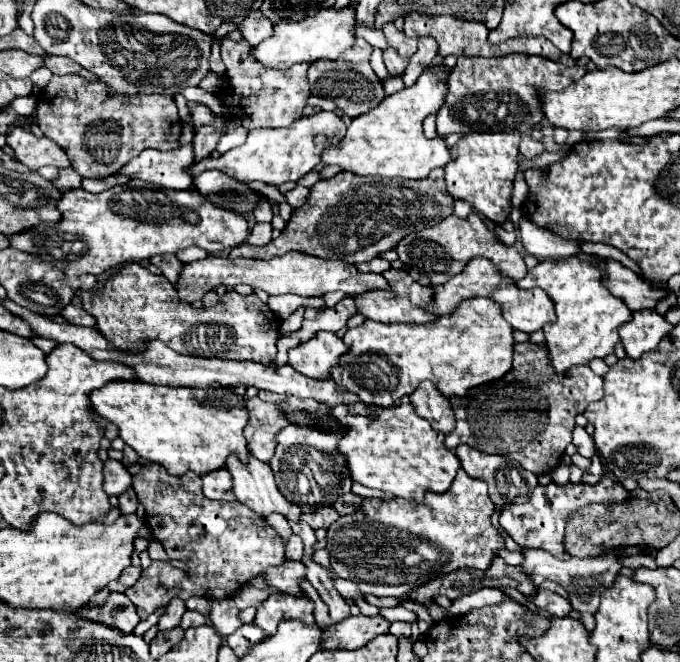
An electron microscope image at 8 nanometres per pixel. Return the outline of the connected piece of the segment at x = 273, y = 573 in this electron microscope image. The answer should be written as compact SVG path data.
M284 561L278 567L268 567L264 579L268 587L274 587L286 595L300 593L300 577L306 575L306 567L300 561Z

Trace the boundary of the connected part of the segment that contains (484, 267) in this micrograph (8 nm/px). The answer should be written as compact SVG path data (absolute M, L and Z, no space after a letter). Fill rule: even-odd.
M476 257L476 261L470 261L468 269L464 269L464 273L452 277L444 285L436 285L434 291L436 291L436 297L426 309L436 313L436 315L452 313L460 301L466 301L466 299L472 299L472 297L488 297L488 299L500 301L500 305L504 305L504 317L508 317L508 323L512 323L512 327L518 329L518 331L534 333L534 331L542 329L546 323L556 321L554 303L550 301L548 293L544 293L542 289L524 291L524 289L516 287L514 281L508 281L508 277L504 277L498 271L498 267L492 265L492 261L488 261L484 257Z

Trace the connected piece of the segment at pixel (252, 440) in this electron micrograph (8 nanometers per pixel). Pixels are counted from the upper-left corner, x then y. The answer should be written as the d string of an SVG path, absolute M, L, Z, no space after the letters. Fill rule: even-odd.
M258 397L248 399L246 405L250 413L250 423L244 429L244 435L248 437L248 449L258 461L270 463L276 449L276 435L290 421L278 409L278 405L264 403Z

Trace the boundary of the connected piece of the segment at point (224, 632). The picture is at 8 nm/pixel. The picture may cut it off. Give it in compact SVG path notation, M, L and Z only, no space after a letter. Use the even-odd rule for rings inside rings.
M224 599L224 601L212 601L212 607L210 607L210 623L212 627L222 635L222 637L228 637L230 633L234 633L242 623L238 619L238 607L234 603L234 599Z

